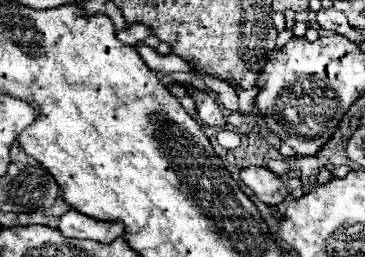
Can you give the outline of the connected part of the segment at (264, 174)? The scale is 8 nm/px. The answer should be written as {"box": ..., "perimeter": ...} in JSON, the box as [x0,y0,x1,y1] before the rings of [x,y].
{"box":[240,166,290,206],"perimeter":[[[258,166],[244,168],[240,170],[240,178],[268,206],[280,206],[290,194],[286,184],[268,168],[258,168]]]}

